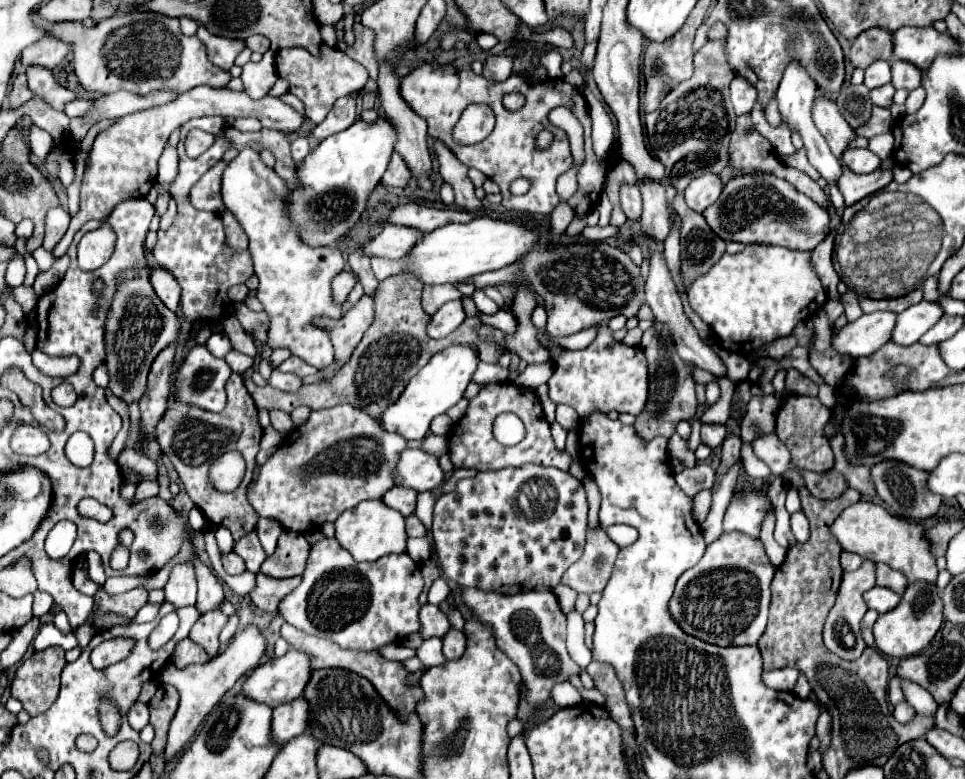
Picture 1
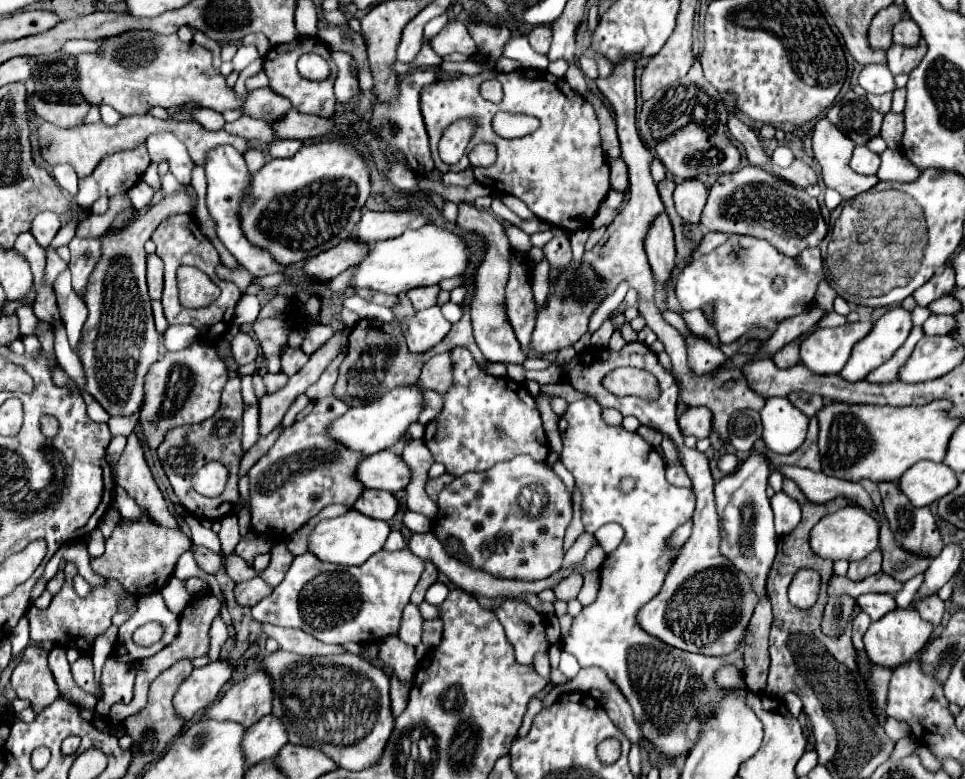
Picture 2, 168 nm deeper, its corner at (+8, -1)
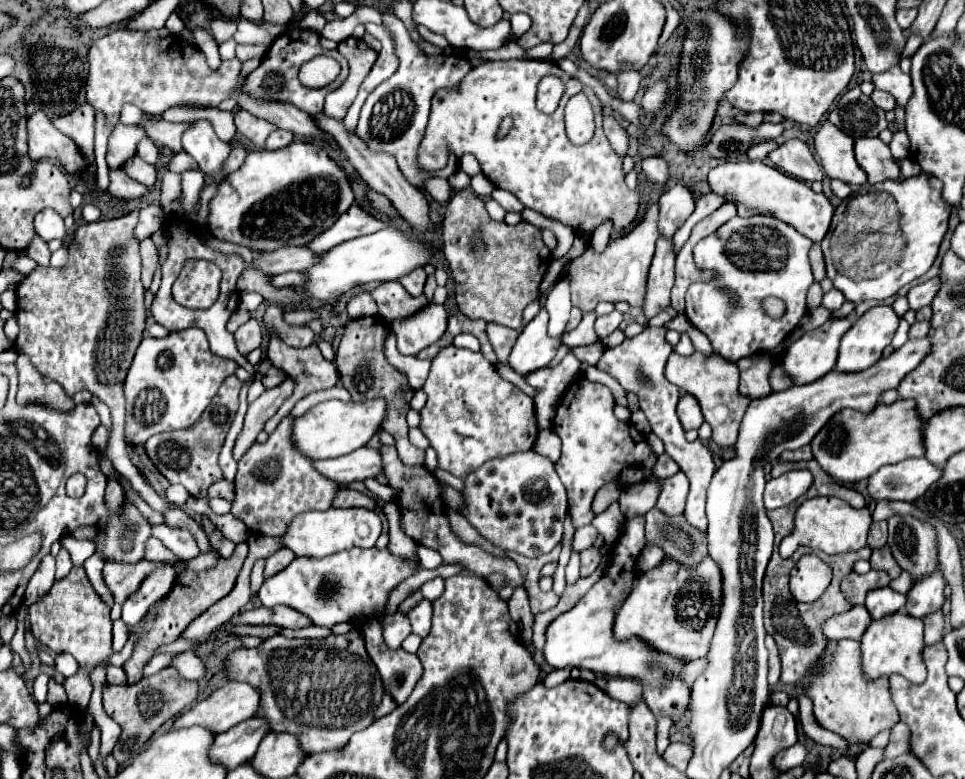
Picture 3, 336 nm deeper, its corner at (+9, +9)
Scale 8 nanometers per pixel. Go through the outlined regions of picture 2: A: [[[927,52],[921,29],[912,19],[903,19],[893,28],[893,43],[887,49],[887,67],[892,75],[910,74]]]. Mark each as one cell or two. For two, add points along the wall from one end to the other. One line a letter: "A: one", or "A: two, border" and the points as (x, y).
A: two, border (921, 38), (912, 45), (893, 42)

